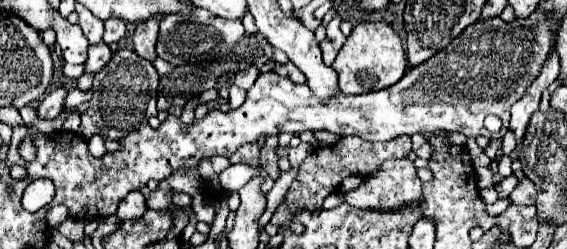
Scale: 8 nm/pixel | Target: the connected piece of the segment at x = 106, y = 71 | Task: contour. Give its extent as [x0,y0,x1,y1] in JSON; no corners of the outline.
[80,48,158,140]

